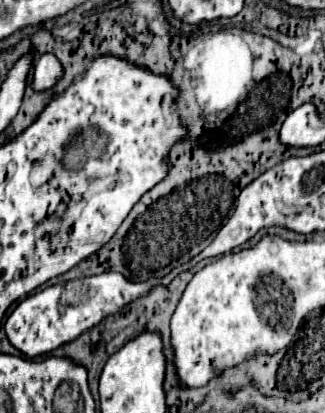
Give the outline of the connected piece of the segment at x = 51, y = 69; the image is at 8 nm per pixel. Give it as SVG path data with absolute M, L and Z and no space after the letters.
M42 54L32 68L32 90L34 92L44 92L44 90L52 90L60 78L64 74L64 68L60 64L60 60L54 54Z

